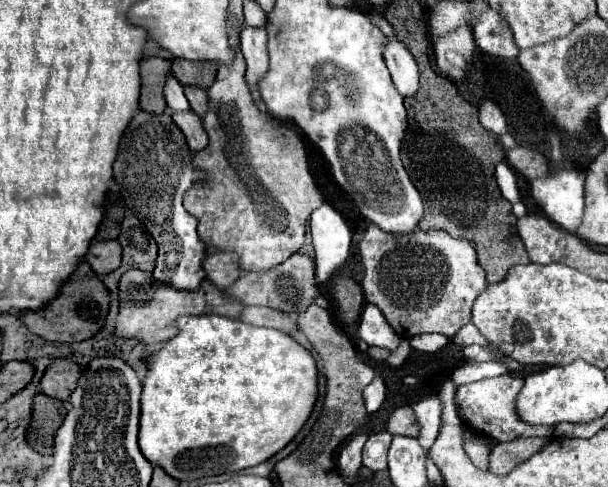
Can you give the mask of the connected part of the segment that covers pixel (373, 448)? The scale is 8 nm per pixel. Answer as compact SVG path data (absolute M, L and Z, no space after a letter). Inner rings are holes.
M387 431L369 435L363 447L363 465L371 471L385 471L387 469L387 451L391 445L391 435Z

